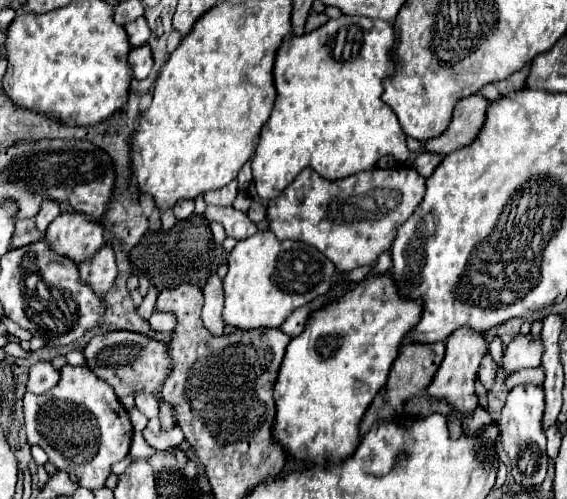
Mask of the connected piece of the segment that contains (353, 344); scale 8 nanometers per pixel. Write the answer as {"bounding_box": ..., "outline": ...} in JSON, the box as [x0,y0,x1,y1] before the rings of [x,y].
{"bounding_box":[273,272,423,464],"outline":[[[391,272],[385,274],[367,274],[365,280],[351,286],[341,296],[331,298],[321,308],[309,314],[305,330],[291,338],[281,370],[275,382],[275,404],[277,416],[273,426],[273,436],[285,444],[289,456],[297,460],[307,460],[321,464],[325,460],[341,462],[349,458],[359,446],[359,422],[373,402],[375,394],[387,382],[389,370],[399,354],[399,348],[407,334],[419,324],[423,312],[423,302],[399,296]]]}

